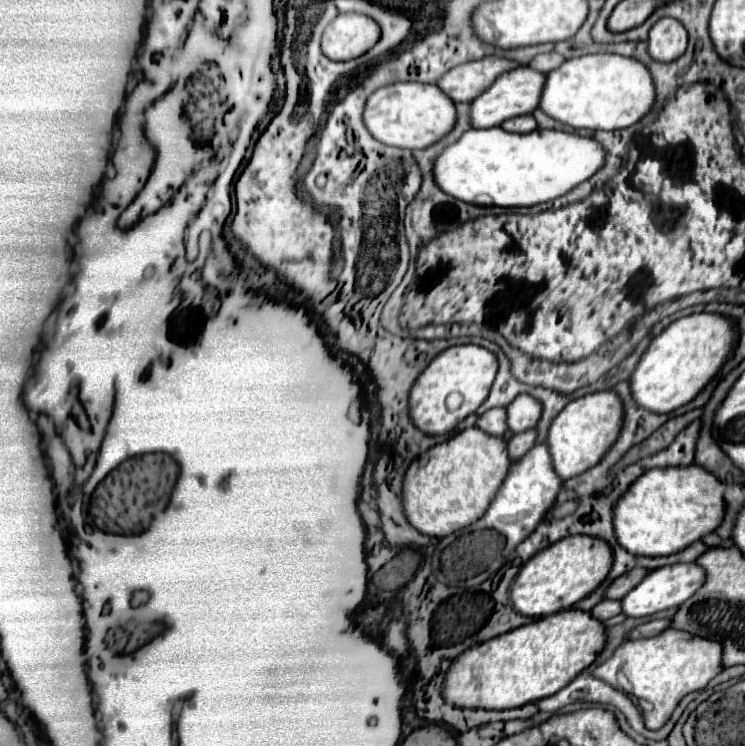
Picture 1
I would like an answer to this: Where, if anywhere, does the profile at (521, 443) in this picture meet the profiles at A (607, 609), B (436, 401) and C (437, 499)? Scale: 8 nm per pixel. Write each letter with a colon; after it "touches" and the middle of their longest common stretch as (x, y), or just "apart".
A: apart
B: apart
C: touches (507, 452)

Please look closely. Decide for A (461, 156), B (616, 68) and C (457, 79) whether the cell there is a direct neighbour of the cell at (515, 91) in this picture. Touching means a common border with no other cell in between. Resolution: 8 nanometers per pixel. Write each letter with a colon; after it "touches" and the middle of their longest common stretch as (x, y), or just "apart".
A: touches (485, 128)
B: touches (542, 90)
C: touches (491, 83)

